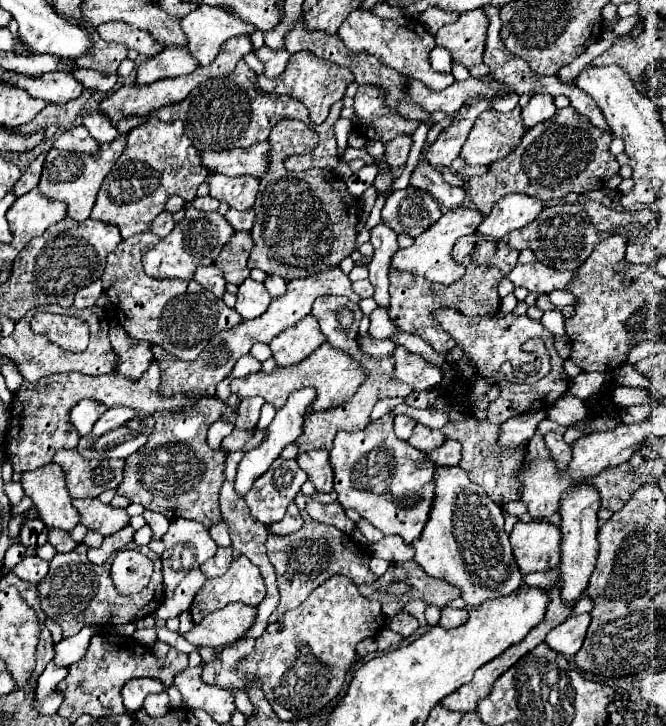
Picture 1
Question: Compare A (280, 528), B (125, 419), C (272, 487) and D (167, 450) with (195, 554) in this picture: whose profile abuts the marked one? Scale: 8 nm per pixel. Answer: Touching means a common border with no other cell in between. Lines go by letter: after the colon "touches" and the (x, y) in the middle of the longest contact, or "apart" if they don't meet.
A: apart
B: apart
C: apart
D: touches (191, 519)

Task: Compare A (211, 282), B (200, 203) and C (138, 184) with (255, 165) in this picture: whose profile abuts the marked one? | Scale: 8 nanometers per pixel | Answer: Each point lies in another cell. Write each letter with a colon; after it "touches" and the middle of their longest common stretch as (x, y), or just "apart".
A: apart
B: apart
C: touches (203, 164)

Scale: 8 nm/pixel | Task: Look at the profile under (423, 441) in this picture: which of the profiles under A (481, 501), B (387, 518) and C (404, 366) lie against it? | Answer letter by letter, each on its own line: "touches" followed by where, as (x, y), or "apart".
A: apart
B: touches (417, 448)
C: apart

